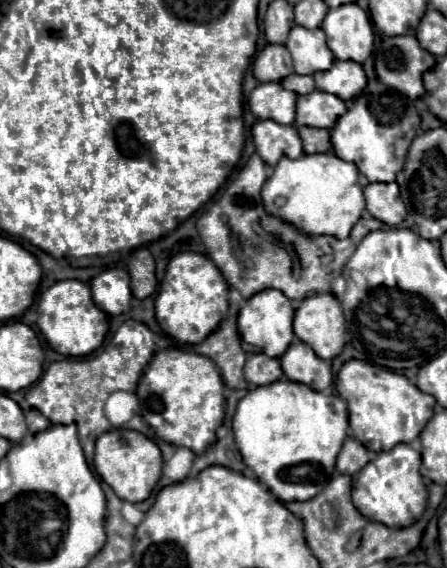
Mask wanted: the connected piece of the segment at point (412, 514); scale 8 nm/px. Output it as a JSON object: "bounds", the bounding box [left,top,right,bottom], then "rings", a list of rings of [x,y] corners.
{"bounds":[353,443,427,527],"rings":[[[407,443],[395,445],[391,451],[379,453],[365,469],[359,471],[353,485],[353,505],[371,521],[383,523],[387,527],[409,527],[411,521],[417,521],[427,505],[427,489],[419,473],[421,455],[411,449]]]}

